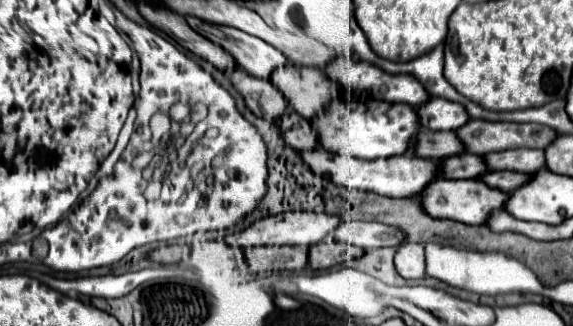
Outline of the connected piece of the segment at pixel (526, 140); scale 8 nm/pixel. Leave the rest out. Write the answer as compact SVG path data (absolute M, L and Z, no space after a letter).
M469 119L463 127L455 129L467 153L485 155L491 151L505 151L517 147L545 149L557 133L537 123L493 123L483 119Z

